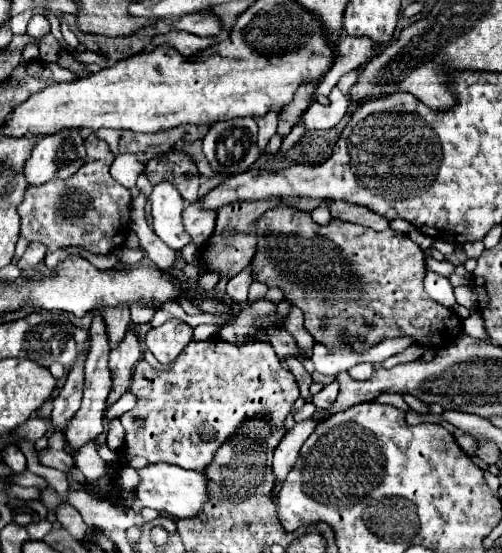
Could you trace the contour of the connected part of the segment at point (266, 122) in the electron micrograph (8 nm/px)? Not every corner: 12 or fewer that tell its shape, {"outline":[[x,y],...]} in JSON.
{"outline":[[279,114],[257,118],[257,148],[263,154],[269,138],[277,132]]}

